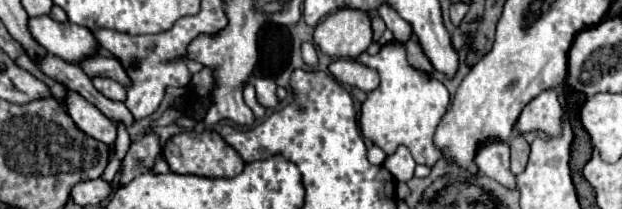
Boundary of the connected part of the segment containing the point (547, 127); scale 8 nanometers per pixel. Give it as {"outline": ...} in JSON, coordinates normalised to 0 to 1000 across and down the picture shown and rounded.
{"outline":[[[873,435],[857,483],[850,483],[828,589],[831,636],[873,627],[883,656],[899,656],[902,617],[905,617],[905,502],[892,435]]]}

